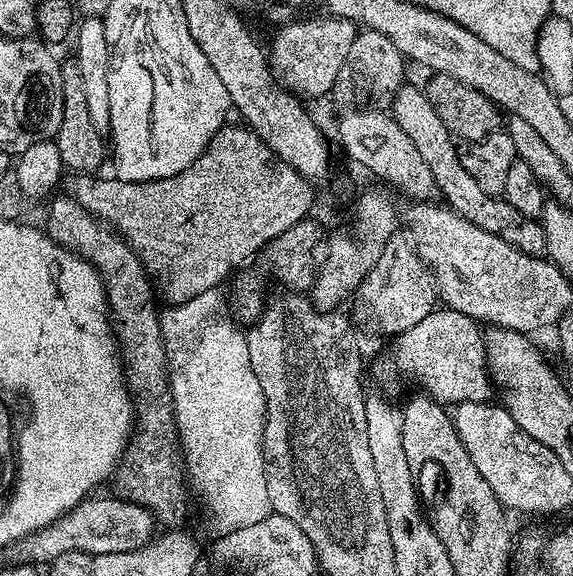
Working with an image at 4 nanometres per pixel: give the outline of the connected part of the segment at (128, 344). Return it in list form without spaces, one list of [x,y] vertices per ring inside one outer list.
[[[74,196],[50,199],[51,207],[47,210],[47,235],[58,246],[80,254],[86,262],[98,270],[103,287],[107,293],[107,308],[113,323],[115,337],[121,347],[121,357],[126,369],[131,370],[167,370],[169,357],[165,348],[163,333],[159,327],[160,307],[155,307],[153,285],[146,268],[143,266],[131,243],[116,232],[110,225],[104,224],[85,208]]]

